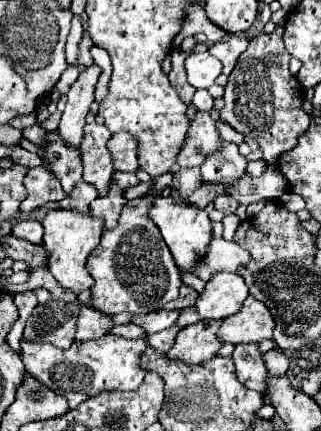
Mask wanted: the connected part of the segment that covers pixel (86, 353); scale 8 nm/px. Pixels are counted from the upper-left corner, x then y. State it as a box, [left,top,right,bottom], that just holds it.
[21,334,147,408]

